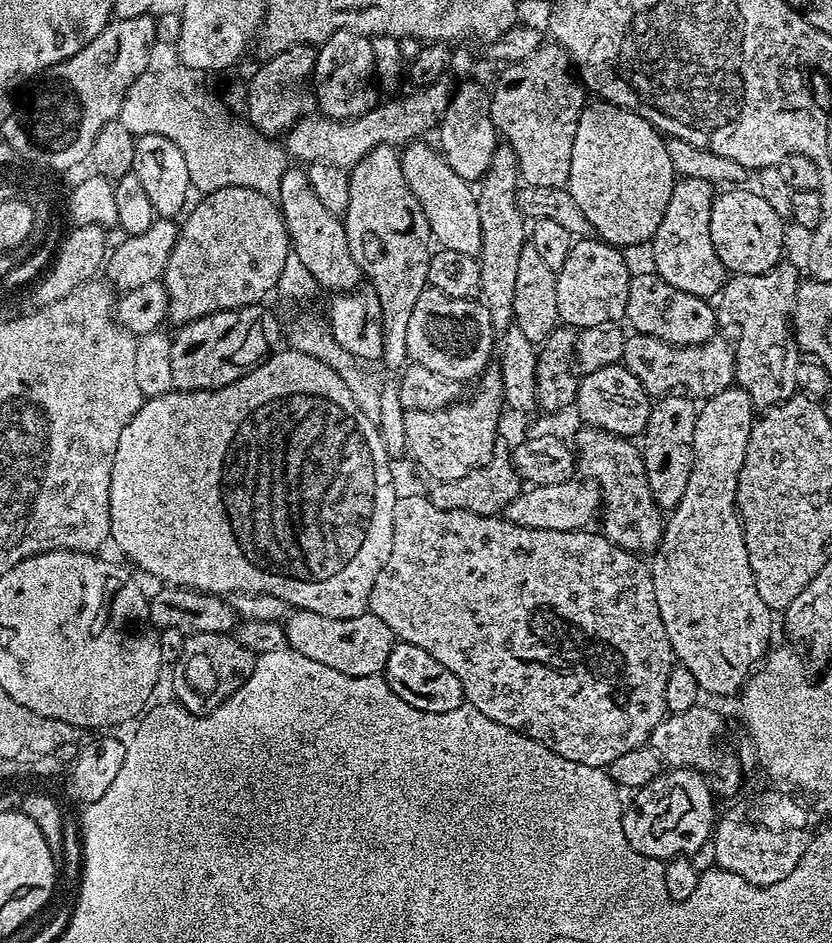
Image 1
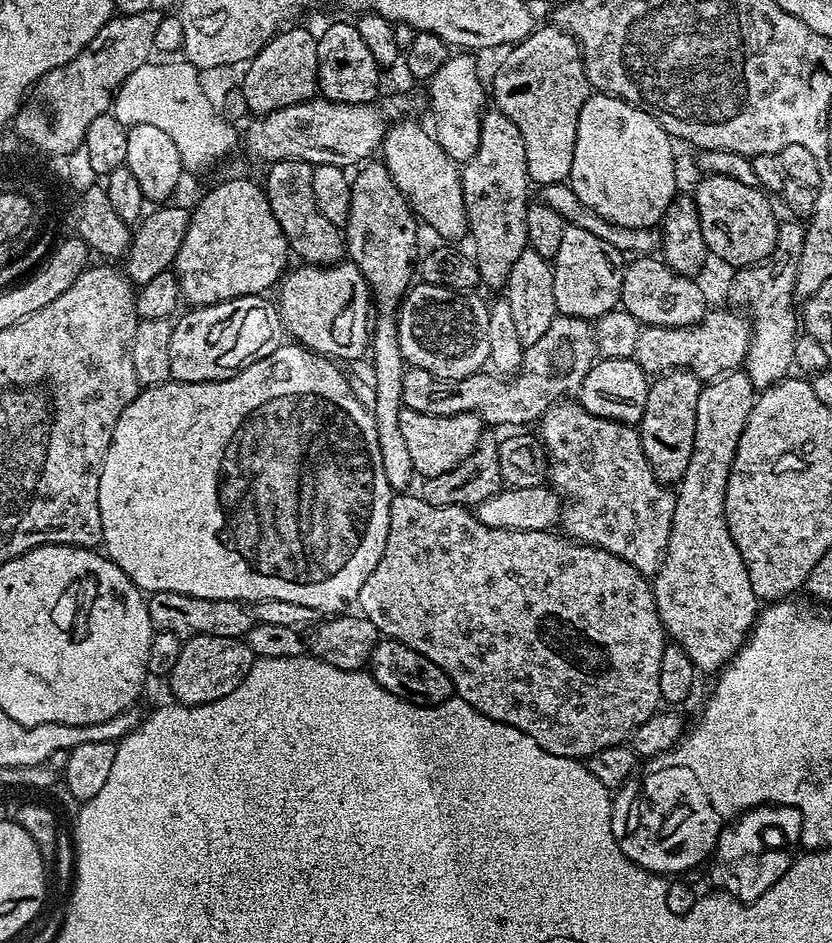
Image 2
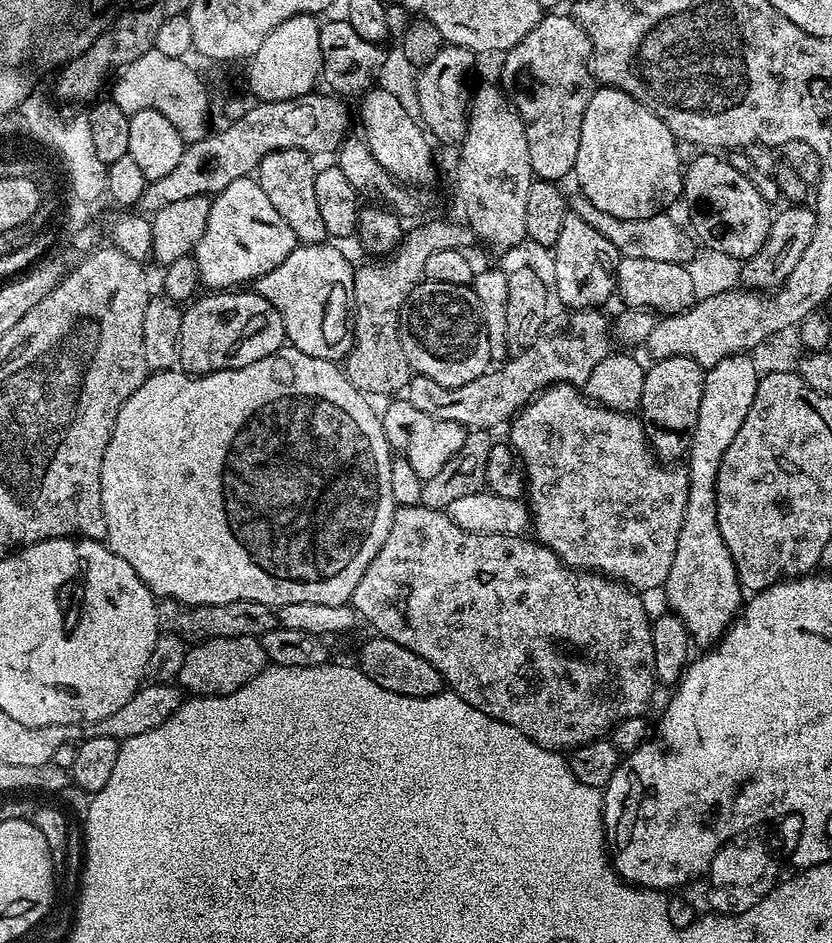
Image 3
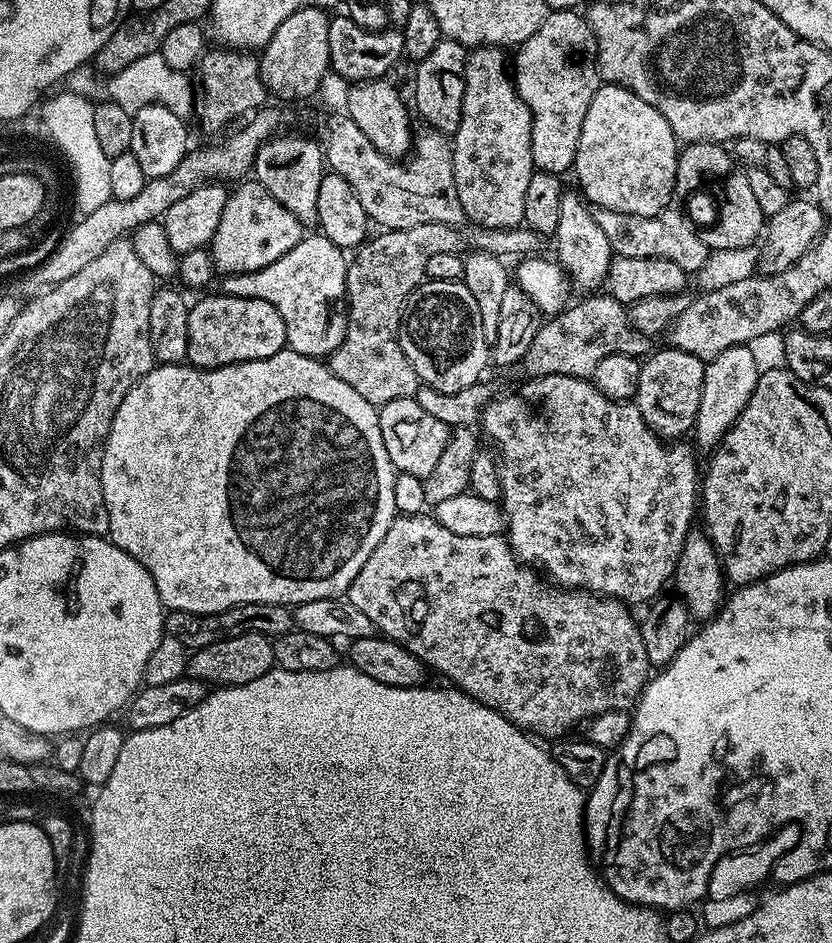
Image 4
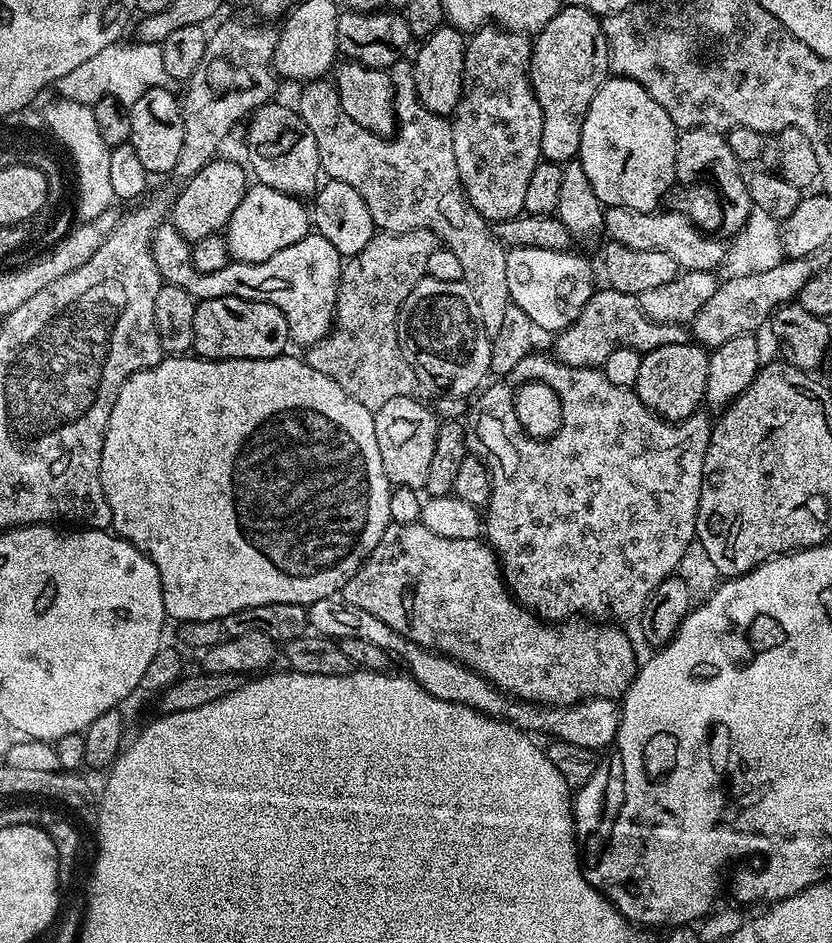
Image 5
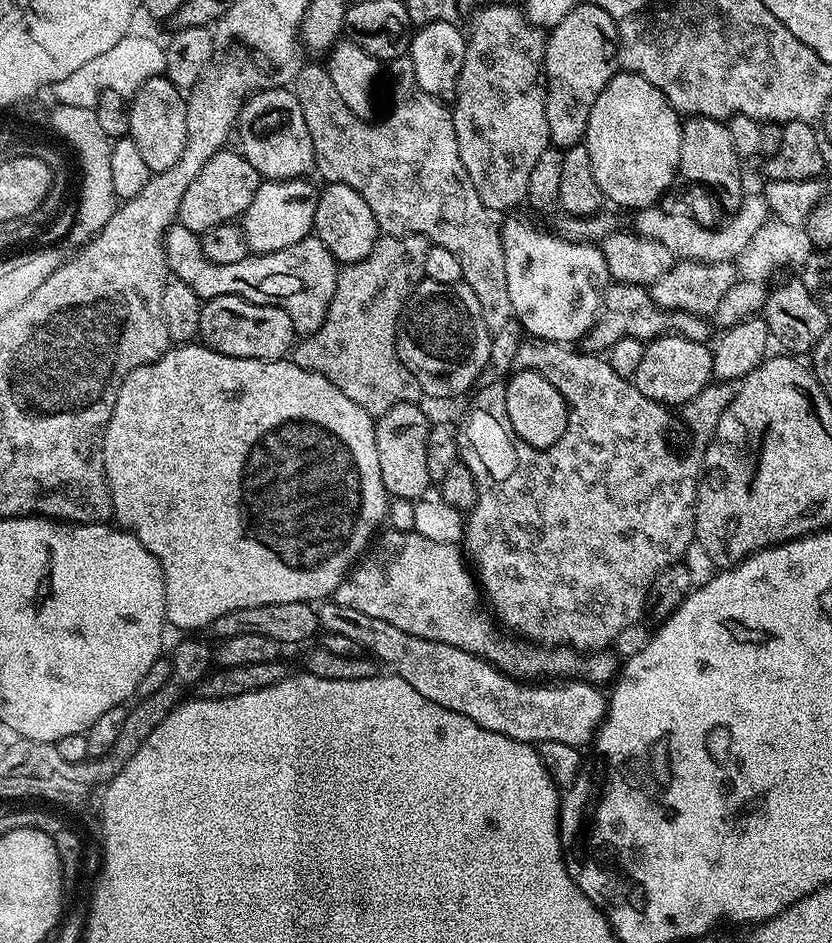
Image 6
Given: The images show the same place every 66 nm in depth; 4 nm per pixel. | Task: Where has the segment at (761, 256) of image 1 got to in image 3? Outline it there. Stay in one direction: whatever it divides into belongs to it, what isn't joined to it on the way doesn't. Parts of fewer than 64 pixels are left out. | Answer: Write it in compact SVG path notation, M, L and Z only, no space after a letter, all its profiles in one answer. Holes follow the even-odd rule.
M700 154L683 173L683 199L700 207L694 236L705 248L713 248L741 262L748 260L766 242L770 234L773 213L768 212L769 201L754 190L746 174L739 173L728 158L720 154ZM720 156L723 156L720 157ZM700 240L701 241L700 241Z

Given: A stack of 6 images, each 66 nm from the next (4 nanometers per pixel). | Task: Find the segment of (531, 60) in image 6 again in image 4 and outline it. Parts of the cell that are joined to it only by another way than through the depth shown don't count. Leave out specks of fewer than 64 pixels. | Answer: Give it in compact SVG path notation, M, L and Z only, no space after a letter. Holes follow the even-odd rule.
M476 46L464 67L462 119L451 137L454 186L465 217L481 228L518 228L524 224L526 186L534 171L532 115L522 102L510 71L510 56L495 46Z

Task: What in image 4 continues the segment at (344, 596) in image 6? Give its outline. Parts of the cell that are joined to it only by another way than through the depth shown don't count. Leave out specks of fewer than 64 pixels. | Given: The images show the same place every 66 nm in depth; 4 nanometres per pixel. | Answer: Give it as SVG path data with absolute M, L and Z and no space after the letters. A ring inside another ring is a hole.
M400 514L392 521L390 530L386 530L386 538L382 538L382 542L378 542L378 546L374 546L374 554L370 554L370 558L366 558L366 566L362 566L362 570L358 570L358 578L354 578L354 582L350 582L346 598L350 602L354 602L354 606L358 606L358 610L362 610L362 614L366 614L366 618L370 618L373 629L379 635L410 650L410 654L418 657L429 669L434 668L441 672L448 679L445 681L449 685L459 688L467 696L473 696L478 702L482 702L486 707L492 708L510 722L517 724L519 728L523 728L537 737L564 738L575 733L572 731L580 723L581 727L593 716L606 714L610 710L631 709L640 699L640 695L644 693L644 686L650 679L650 665L646 646L640 633L640 624L637 617L635 620L628 613L631 612L629 605L595 592L569 590L563 586L557 586L547 579L544 581L543 578L545 579L535 567L525 566L522 563L503 535L467 537L446 530L446 527L440 525L432 514Z

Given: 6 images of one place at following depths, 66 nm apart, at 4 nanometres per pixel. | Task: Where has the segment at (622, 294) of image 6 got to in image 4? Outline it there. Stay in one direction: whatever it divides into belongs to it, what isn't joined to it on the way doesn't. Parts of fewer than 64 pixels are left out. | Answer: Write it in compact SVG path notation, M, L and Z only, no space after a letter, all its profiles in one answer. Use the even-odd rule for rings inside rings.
M588 294L583 298L585 300L581 304L573 303L563 312L555 313L551 318L545 319L541 323L532 349L525 354L522 361L522 368L528 371L529 377L562 374L563 376L588 378L598 370L598 362L602 362L602 358L610 358L610 354L626 354L627 356L644 358L653 351L653 337L642 334L632 325L629 309L622 301L615 300L607 294Z

